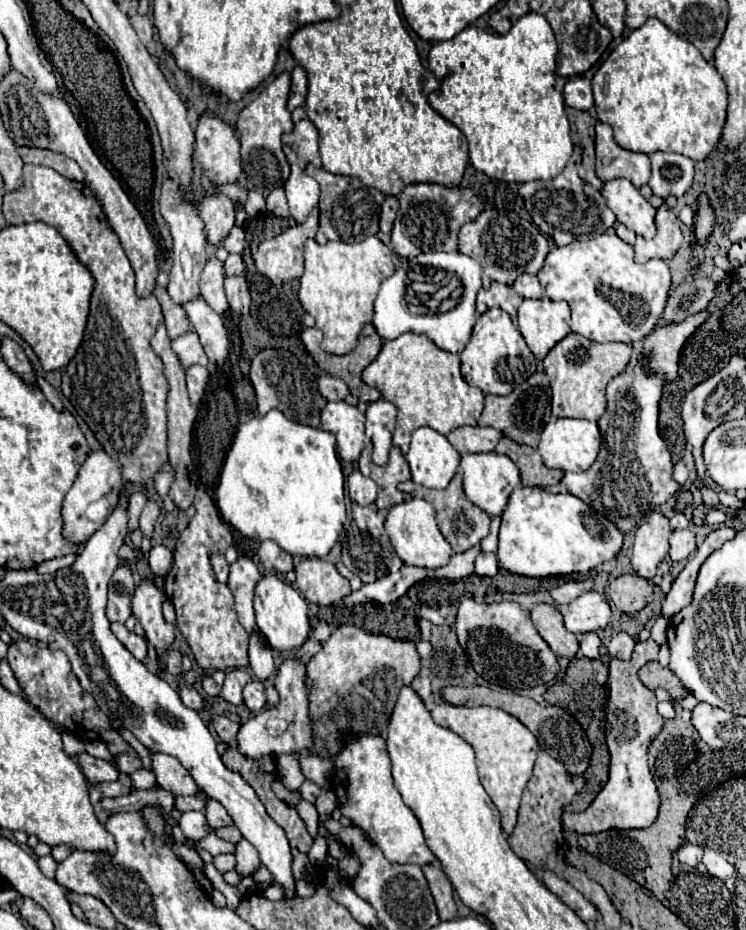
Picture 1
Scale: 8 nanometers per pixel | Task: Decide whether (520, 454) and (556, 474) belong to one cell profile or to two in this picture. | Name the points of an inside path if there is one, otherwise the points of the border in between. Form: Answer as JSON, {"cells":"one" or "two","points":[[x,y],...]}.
{"cells":"one","points":[[550,474]]}

